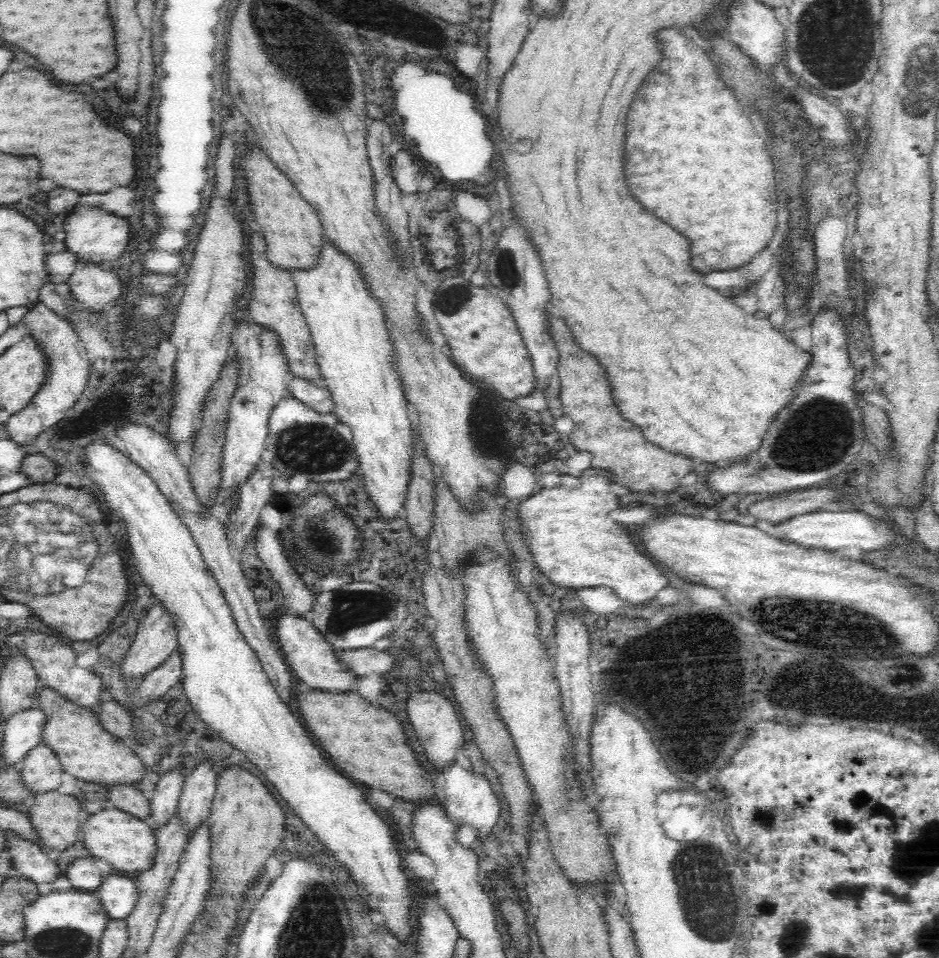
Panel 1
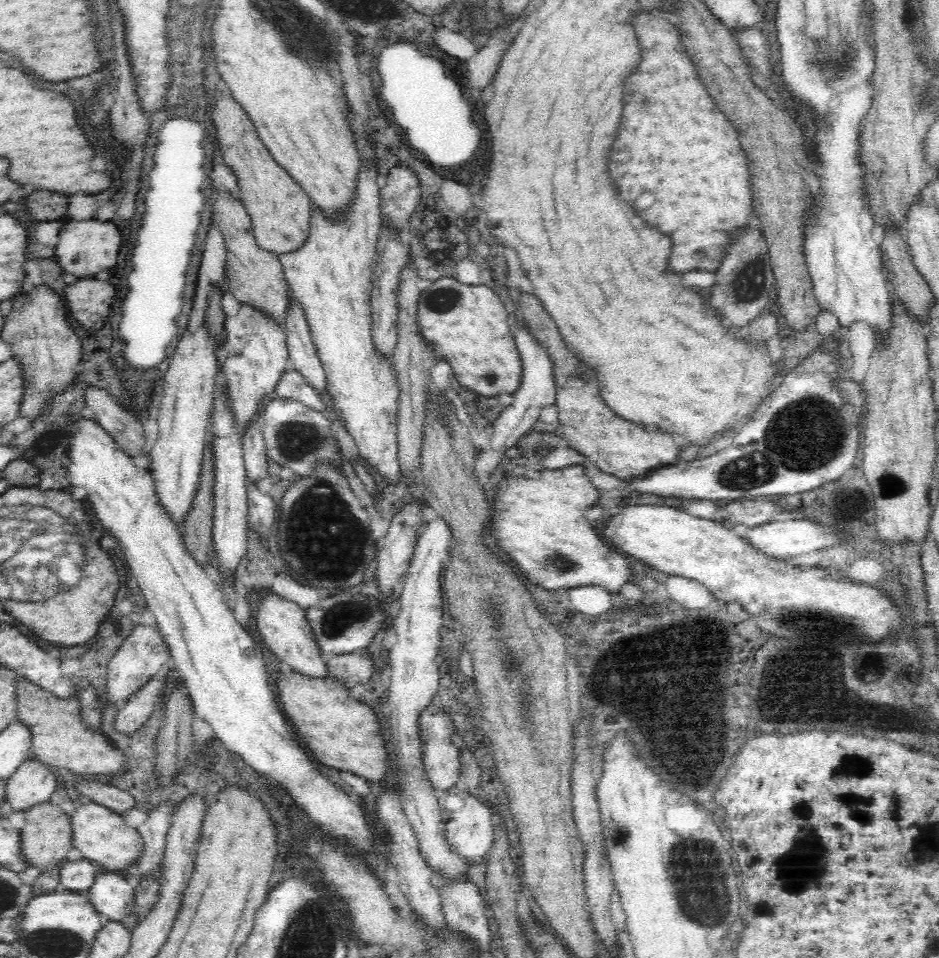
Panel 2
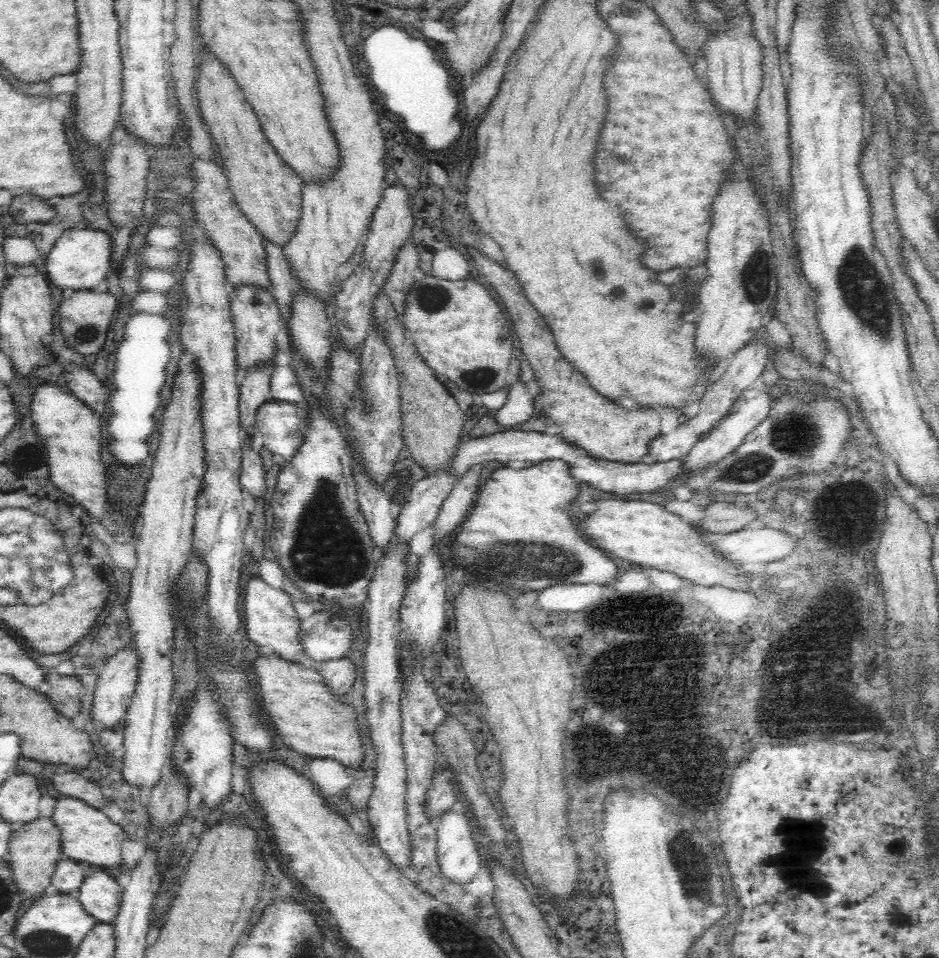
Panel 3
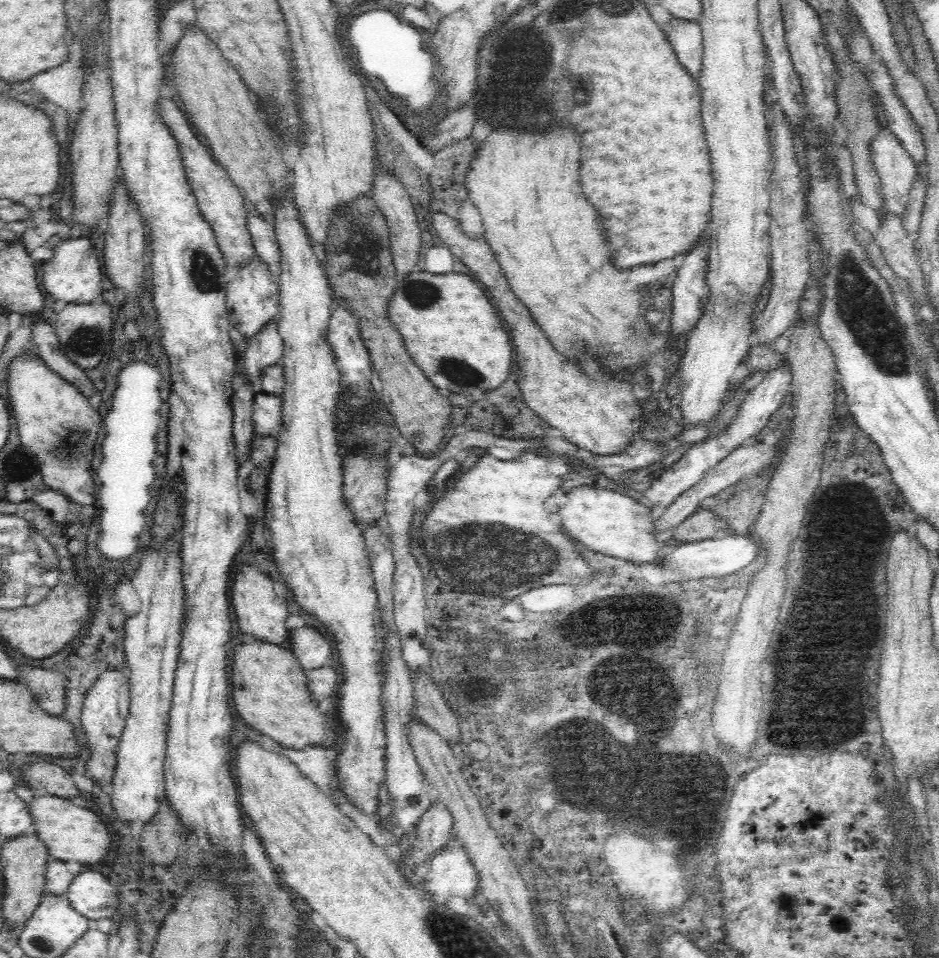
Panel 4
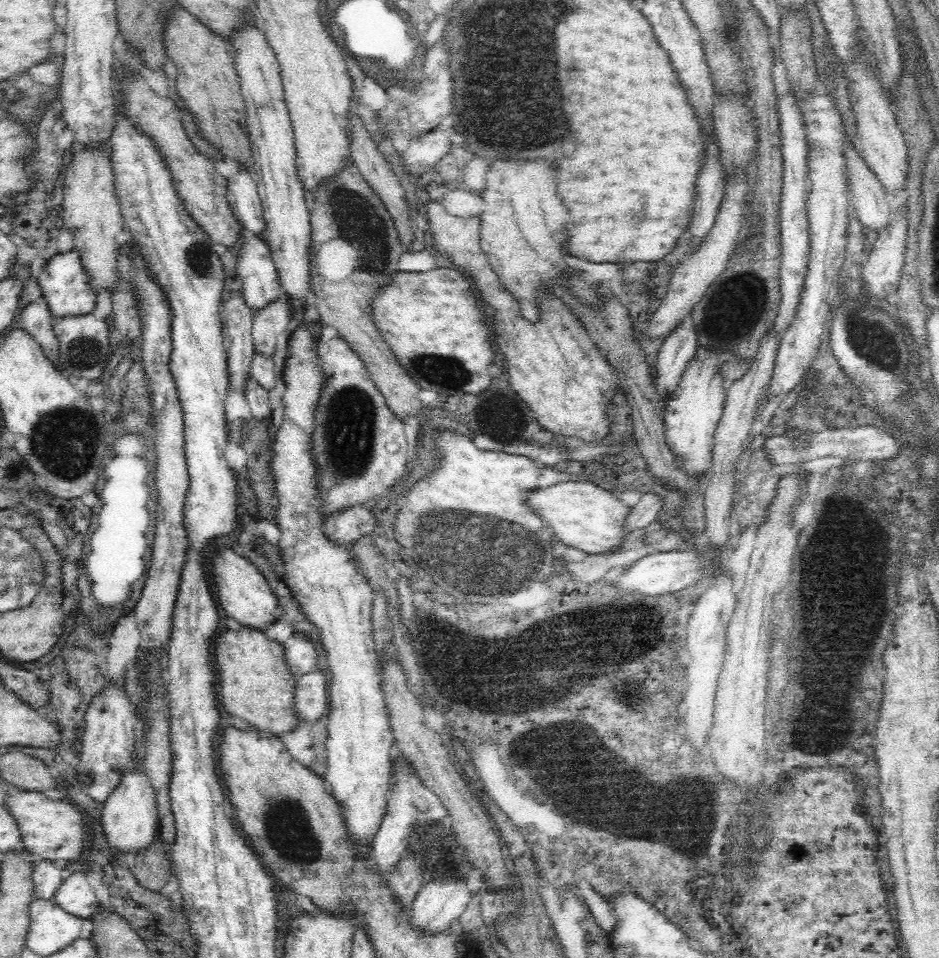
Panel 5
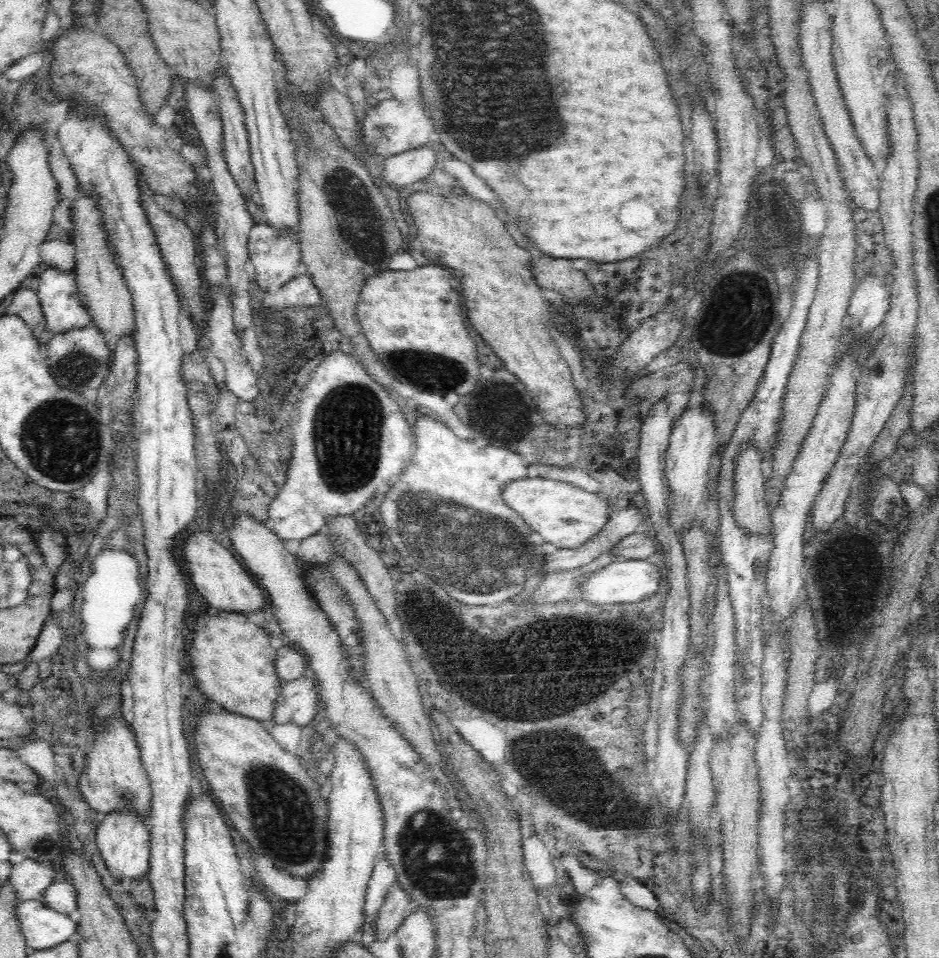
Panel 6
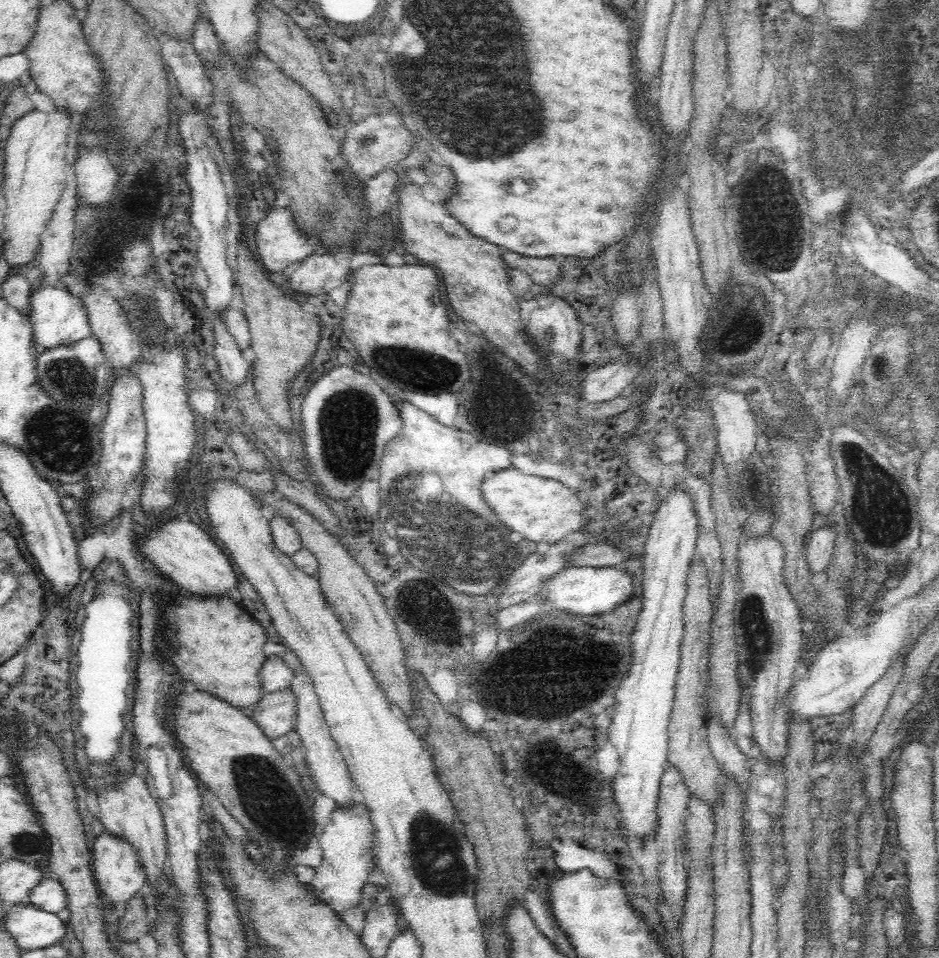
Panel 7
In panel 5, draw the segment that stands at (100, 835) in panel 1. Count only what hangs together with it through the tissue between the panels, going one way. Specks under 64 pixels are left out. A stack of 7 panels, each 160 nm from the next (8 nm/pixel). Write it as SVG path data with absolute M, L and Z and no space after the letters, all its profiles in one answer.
M19 789L15 794L6 794L3 806L9 811L18 826L20 837L23 839L25 850L33 858L47 860L62 868L62 863L70 860L80 860L84 850L84 818L79 810L70 802L63 802L60 799L52 800L41 792Z

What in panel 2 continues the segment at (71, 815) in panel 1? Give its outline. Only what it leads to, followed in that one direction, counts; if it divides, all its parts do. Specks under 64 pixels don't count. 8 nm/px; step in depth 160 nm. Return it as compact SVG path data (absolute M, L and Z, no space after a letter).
M45 802L23 812L25 817L24 827L20 832L21 852L26 859L26 866L46 873L60 868L67 861L66 853L72 847L72 828L68 814L64 814L52 803Z

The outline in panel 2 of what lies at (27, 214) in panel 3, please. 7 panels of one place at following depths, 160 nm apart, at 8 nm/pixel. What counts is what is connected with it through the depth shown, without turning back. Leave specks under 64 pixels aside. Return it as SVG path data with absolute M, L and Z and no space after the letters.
M32 192L26 198L28 216L38 222L52 222L64 218L66 206L66 198L52 192Z

